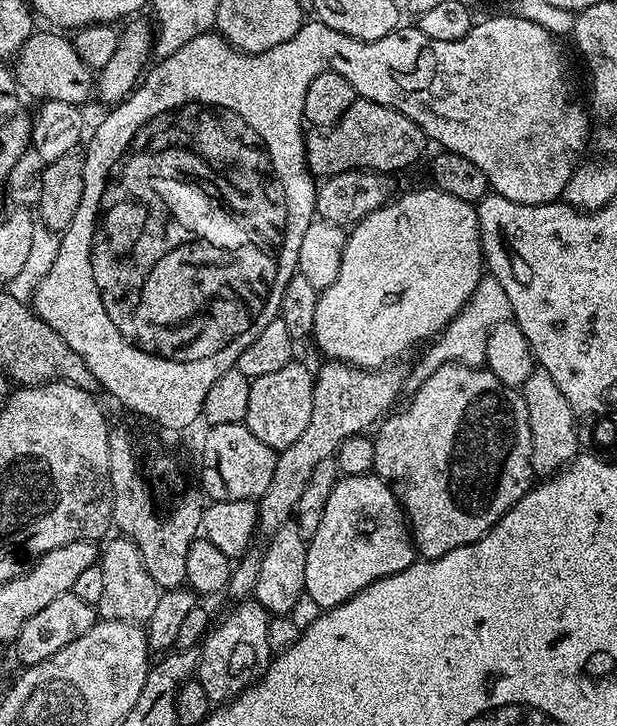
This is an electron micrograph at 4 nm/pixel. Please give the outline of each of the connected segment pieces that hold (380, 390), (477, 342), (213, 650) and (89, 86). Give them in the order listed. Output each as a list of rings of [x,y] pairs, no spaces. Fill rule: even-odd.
[[[328,360],[321,366],[320,372],[318,368],[314,379],[316,385],[310,422],[294,446],[279,449],[274,478],[270,478],[266,494],[262,494],[258,501],[256,523],[259,531],[265,532],[268,538],[293,519],[298,498],[302,498],[302,490],[306,490],[306,482],[310,482],[314,466],[318,466],[322,458],[335,457],[337,448],[344,440],[367,433],[367,428],[371,429],[389,411],[387,408],[395,402],[400,388],[402,392],[402,372],[400,376],[396,366],[369,370],[354,368],[350,364],[343,364],[341,360]]]
[[[473,298],[464,304],[460,313],[444,327],[443,332],[423,349],[423,351],[425,350],[424,357],[413,366],[412,373],[409,376],[407,373],[406,376],[406,388],[409,393],[417,392],[422,386],[422,382],[426,382],[426,378],[430,378],[430,374],[434,374],[434,370],[438,370],[444,364],[464,364],[468,368],[479,368],[484,364],[486,338],[490,334],[490,330],[494,330],[494,326],[498,326],[503,320],[511,317],[512,307],[510,302],[503,298],[480,299]]]
[[[245,598],[228,612],[220,625],[213,627],[199,645],[200,661],[196,667],[195,679],[206,690],[212,706],[219,706],[233,700],[250,685],[256,683],[268,668],[274,653],[268,637],[270,614],[254,598]]]
[[[48,30],[52,32],[33,31],[32,37],[28,39],[26,44],[22,46],[22,50],[17,54],[14,61],[14,75],[17,89],[26,97],[33,96],[36,102],[53,100],[54,102],[70,102],[77,106],[84,106],[94,92],[94,72],[86,66],[86,62],[82,62],[82,58],[78,58],[78,50],[75,43],[71,39],[68,40],[67,35],[61,34],[56,30]]]

